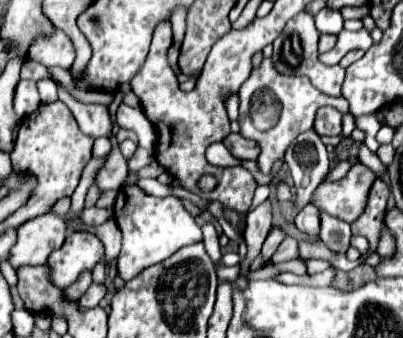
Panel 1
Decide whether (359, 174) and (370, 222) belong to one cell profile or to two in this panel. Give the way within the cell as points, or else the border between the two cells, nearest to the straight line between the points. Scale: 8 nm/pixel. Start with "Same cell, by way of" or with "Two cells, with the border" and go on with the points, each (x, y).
Two cells, with the border (351, 224), (356, 219), (358, 219), (359, 214), (362, 214), (362, 211), (366, 208), (367, 194), (370, 192), (370, 187), (372, 186), (375, 176)

